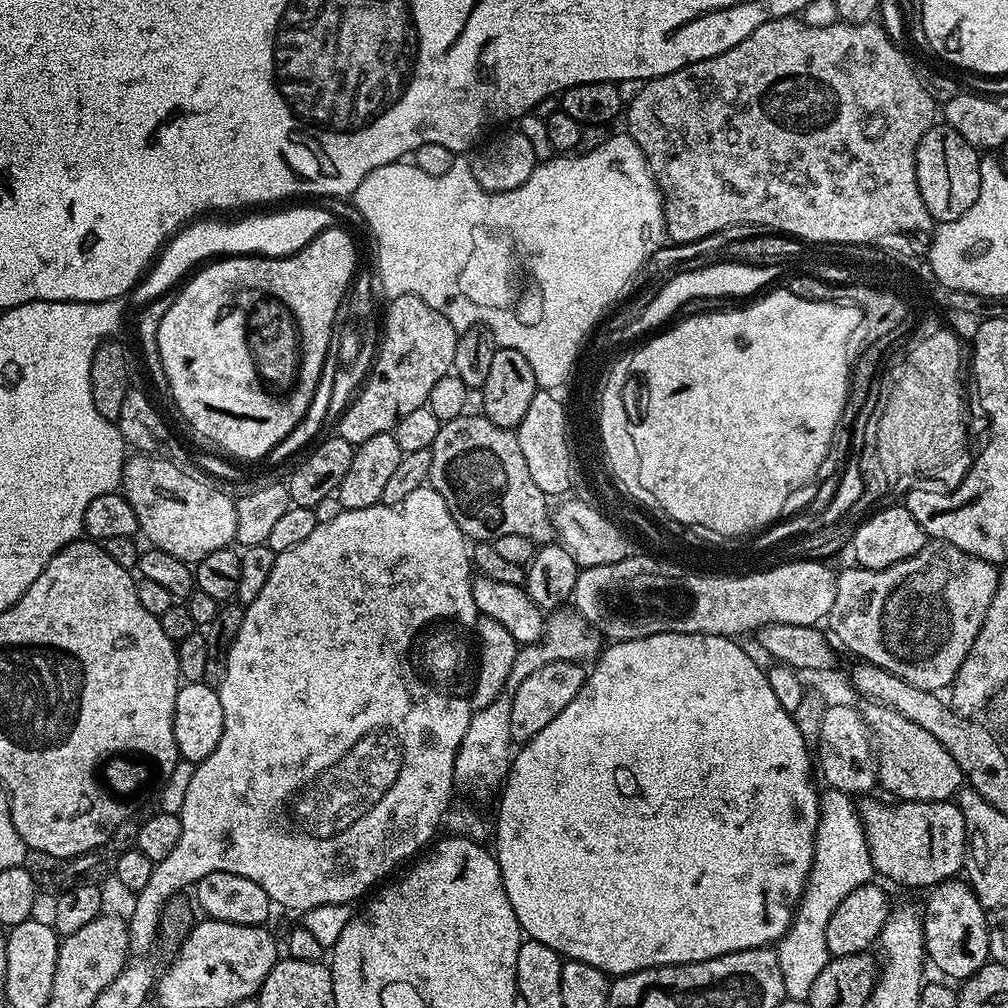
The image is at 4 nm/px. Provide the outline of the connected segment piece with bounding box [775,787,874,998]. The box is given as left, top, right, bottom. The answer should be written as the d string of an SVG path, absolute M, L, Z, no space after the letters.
M825 787L819 797L820 817L810 874L800 895L800 903L792 914L792 925L775 945L776 957L782 966L784 991L792 998L807 997L814 978L818 978L818 974L822 974L828 965L830 957L826 946L826 926L834 910L838 910L842 898L858 890L858 886L869 883L874 876L857 801L842 790L829 787Z

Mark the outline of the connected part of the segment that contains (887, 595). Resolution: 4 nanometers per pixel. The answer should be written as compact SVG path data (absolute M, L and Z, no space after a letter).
M928 542L925 543L922 550L918 550L918 554L914 554L894 566L880 571L864 570L859 574L861 576L857 580L852 576L843 576L843 574L837 575L836 577L836 601L830 613L833 632L831 632L831 635L833 637L836 635L850 651L857 652L860 655L857 657L861 661L876 664L879 668L887 670L887 672L893 672L898 678L910 682L910 686L918 686L922 690L935 693L939 693L941 691L940 688L947 689L951 685L954 677L958 674L958 670L962 666L962 662L966 658L970 646L974 646L974 638L978 638L978 630L986 618L986 610L990 610L990 602L994 598L994 590L1000 581L1000 572L998 571L997 565L986 562L977 556L966 554L962 550L958 550L958 546L954 546L953 544Z

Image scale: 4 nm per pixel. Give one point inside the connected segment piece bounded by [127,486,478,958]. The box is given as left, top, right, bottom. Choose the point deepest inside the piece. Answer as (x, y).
(312, 672)

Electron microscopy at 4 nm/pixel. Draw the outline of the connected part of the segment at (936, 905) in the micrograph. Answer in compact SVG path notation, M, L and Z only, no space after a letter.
M960 878L935 885L927 893L928 905L922 908L924 951L927 959L949 981L963 982L983 964L989 963L988 923L982 906L972 892L972 885Z

